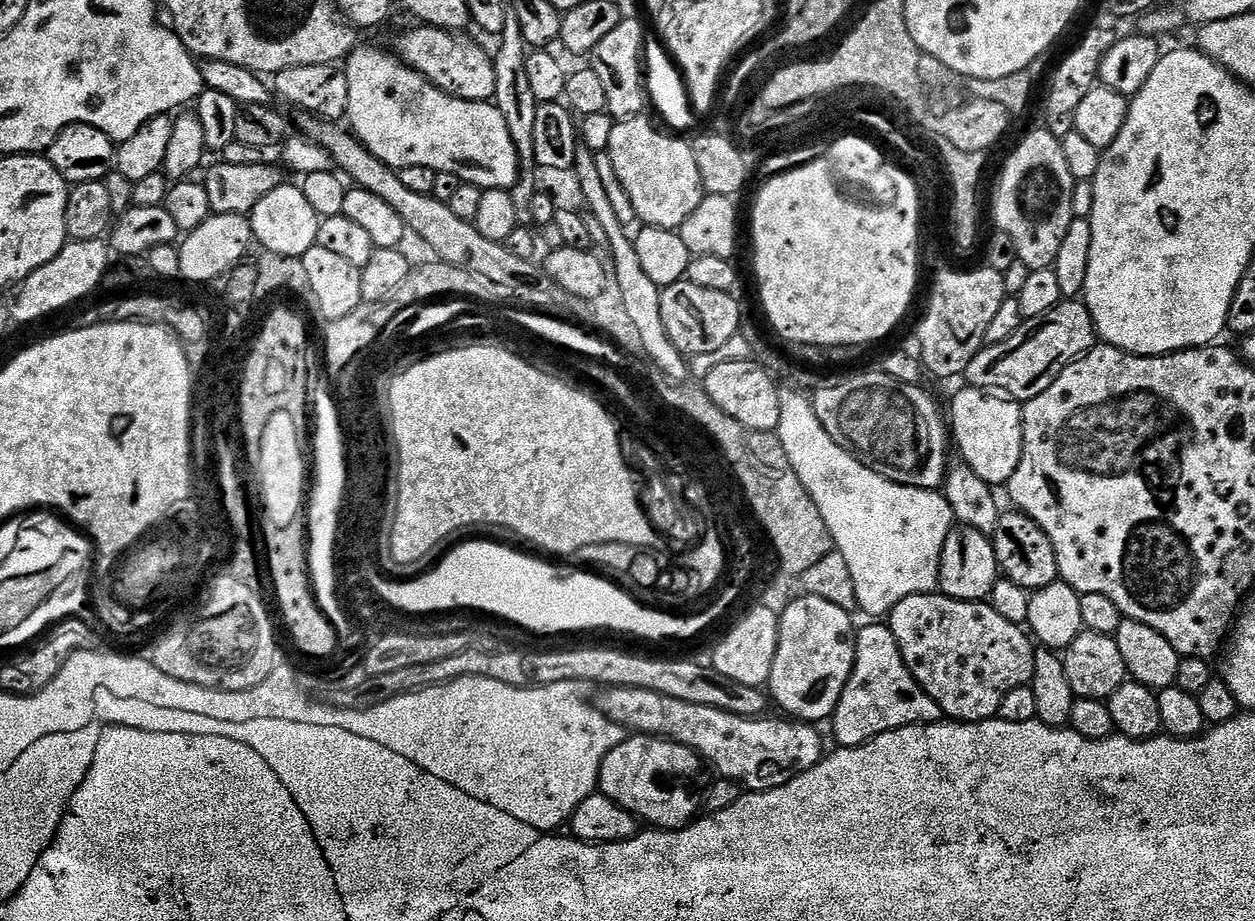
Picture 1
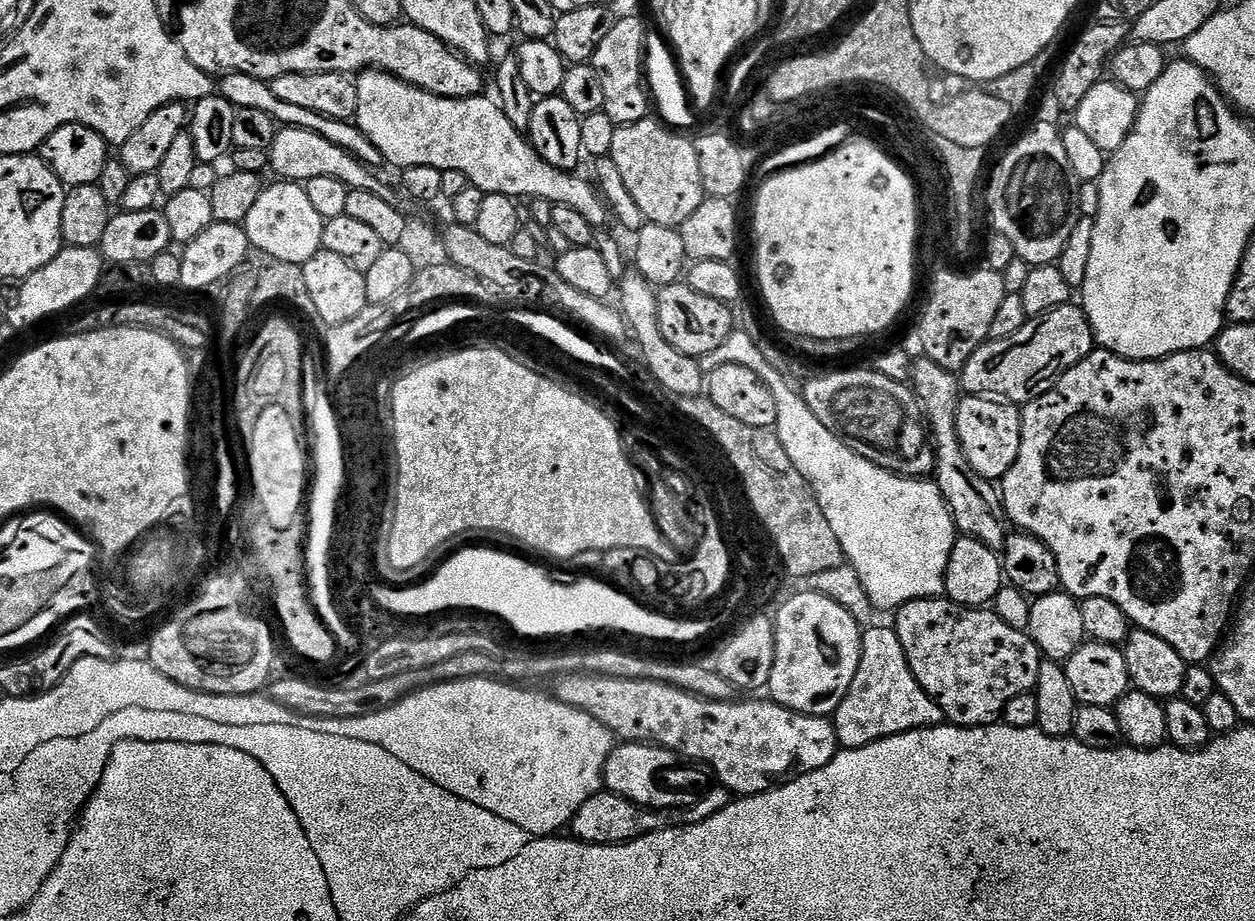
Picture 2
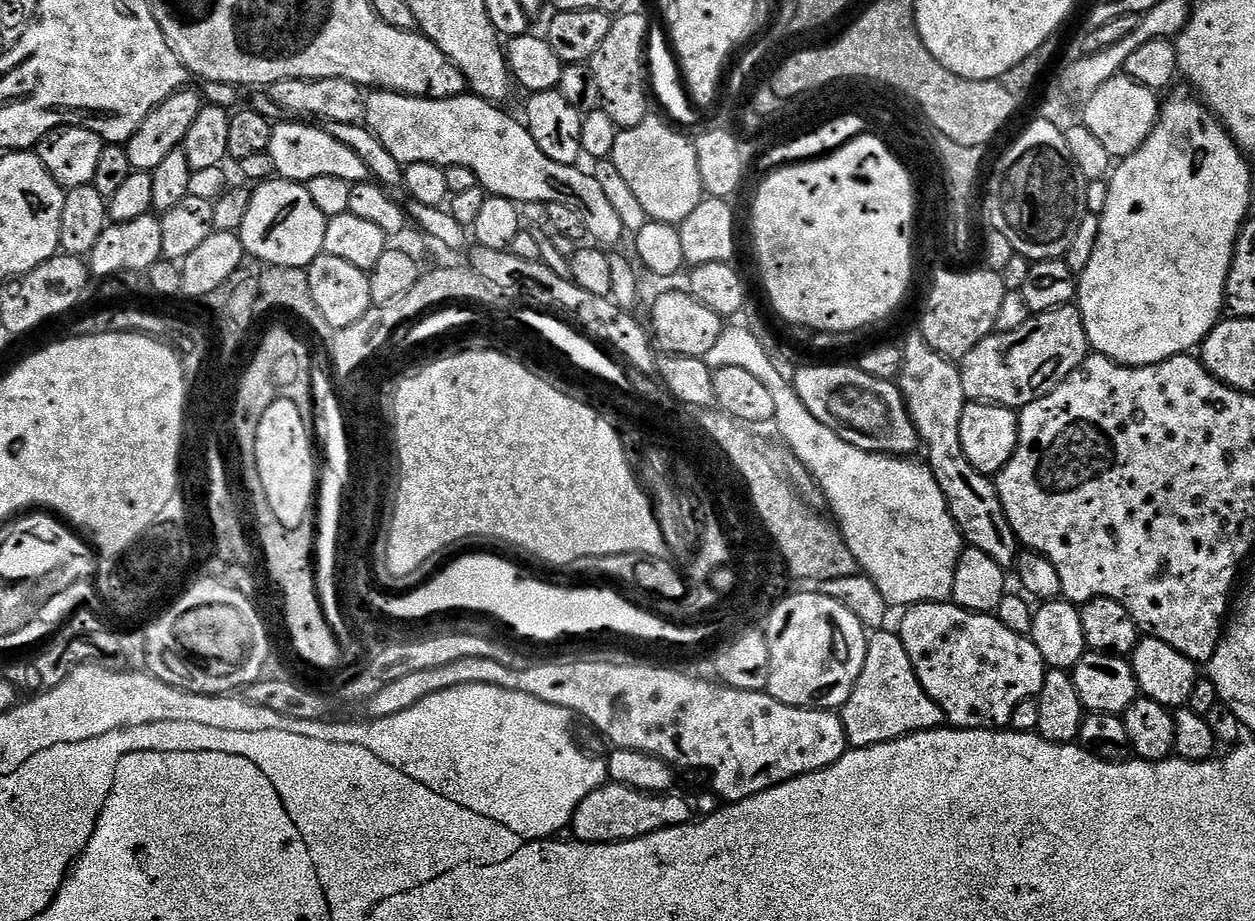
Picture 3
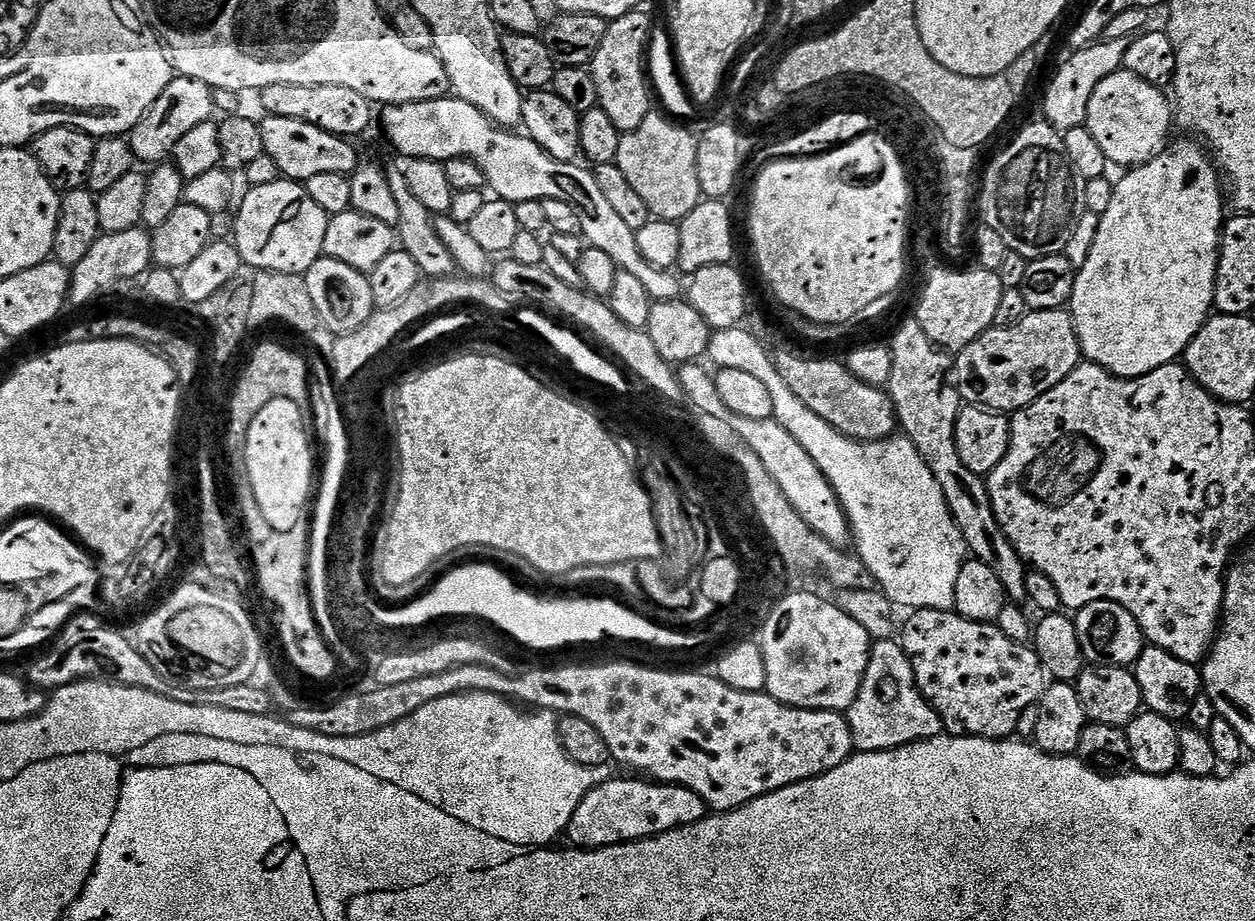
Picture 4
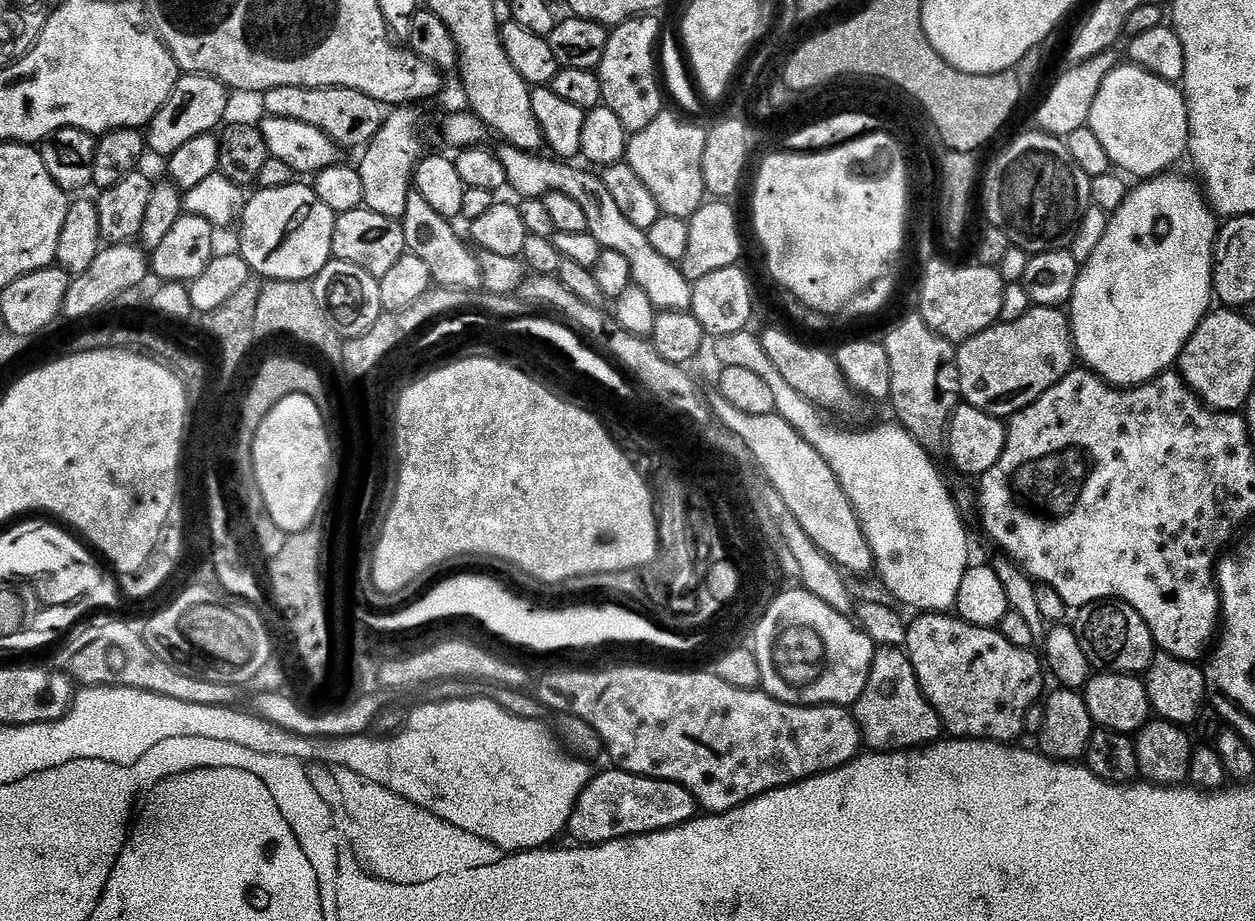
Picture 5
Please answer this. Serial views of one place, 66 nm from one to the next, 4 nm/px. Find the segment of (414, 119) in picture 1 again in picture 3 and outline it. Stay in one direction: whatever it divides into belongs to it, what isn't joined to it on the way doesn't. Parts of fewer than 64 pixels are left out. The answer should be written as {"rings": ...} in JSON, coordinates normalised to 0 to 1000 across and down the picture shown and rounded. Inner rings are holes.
{"rings":[[[296,98],[292,104],[292,137],[320,179],[343,176],[350,178],[353,183],[371,180],[373,185],[378,185],[380,201],[385,204],[389,213],[410,217],[415,224],[450,221],[464,232],[469,246],[469,255],[476,266],[484,267],[481,265],[491,265],[494,260],[498,260],[496,237],[492,237],[489,224],[486,224],[486,215],[483,215],[480,202],[476,202],[474,190],[471,186],[465,187],[465,181],[435,172],[429,154],[425,154],[425,150],[421,144],[420,138],[415,131],[414,135],[410,127],[404,126],[398,117],[401,116],[385,109],[378,102],[355,109],[341,109],[339,104],[323,104],[321,100]]]}

